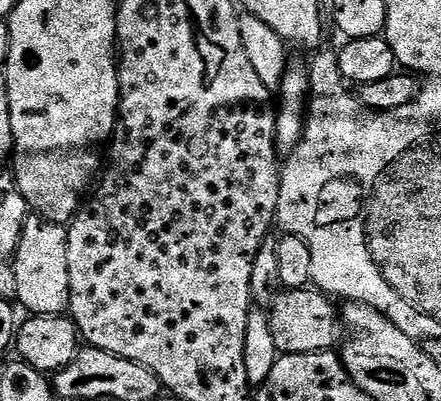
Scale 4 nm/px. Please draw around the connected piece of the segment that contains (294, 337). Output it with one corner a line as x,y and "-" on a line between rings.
313,287
303,289
285,289
275,299
272,309
268,310
269,317
269,337
273,340
273,345
278,350
278,354
286,353
324,353
333,351
342,344
343,322
338,306
333,306
334,302
326,294

